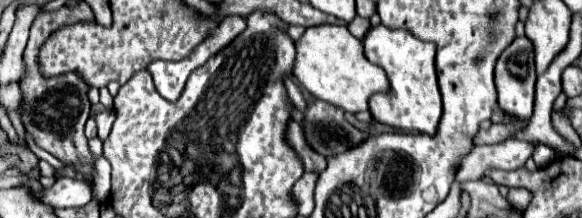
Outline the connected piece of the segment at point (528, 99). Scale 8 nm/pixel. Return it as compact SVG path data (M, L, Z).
M516 38L498 58L496 70L496 90L498 90L498 106L504 114L514 120L528 120L534 112L534 88L536 88L536 70L534 70L534 48L532 42L524 38Z

